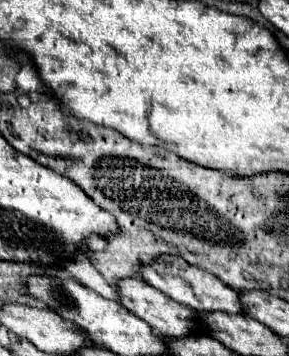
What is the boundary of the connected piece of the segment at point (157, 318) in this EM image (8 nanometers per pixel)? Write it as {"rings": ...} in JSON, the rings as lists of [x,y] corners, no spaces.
{"rings":[[[123,279],[123,281],[119,281],[119,295],[121,295],[121,305],[123,307],[137,313],[141,319],[145,319],[155,331],[161,331],[161,335],[165,335],[165,337],[179,339],[179,337],[191,335],[199,329],[199,313],[197,311],[193,311],[187,305],[181,305],[181,303],[173,301],[171,297],[157,291],[149,283],[143,283],[139,279]]]}

